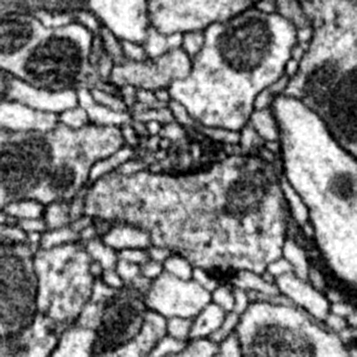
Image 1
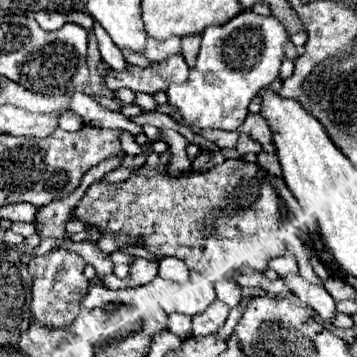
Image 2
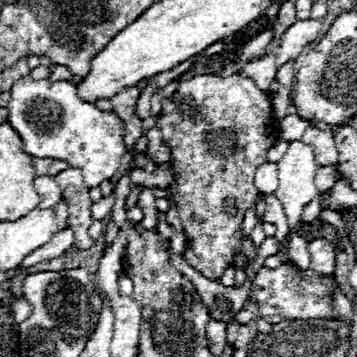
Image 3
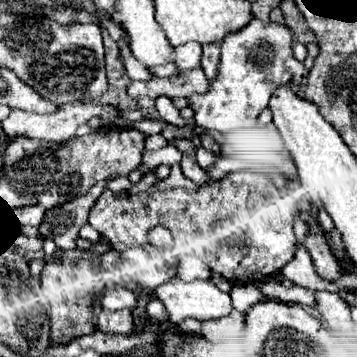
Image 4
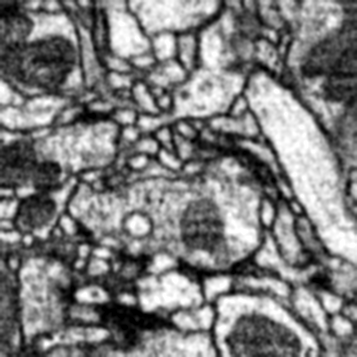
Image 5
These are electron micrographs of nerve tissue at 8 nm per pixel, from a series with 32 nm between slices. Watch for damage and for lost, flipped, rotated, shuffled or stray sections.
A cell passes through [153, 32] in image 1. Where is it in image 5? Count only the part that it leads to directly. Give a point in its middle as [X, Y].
[163, 45]

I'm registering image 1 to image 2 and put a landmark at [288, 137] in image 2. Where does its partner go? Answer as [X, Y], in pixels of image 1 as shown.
[292, 134]

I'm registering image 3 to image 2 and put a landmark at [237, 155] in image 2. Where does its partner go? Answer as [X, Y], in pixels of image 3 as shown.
[150, 117]

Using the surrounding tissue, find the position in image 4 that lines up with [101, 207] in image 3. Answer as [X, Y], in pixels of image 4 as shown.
[165, 107]

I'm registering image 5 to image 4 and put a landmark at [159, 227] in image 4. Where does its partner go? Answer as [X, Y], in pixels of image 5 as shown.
[137, 216]

